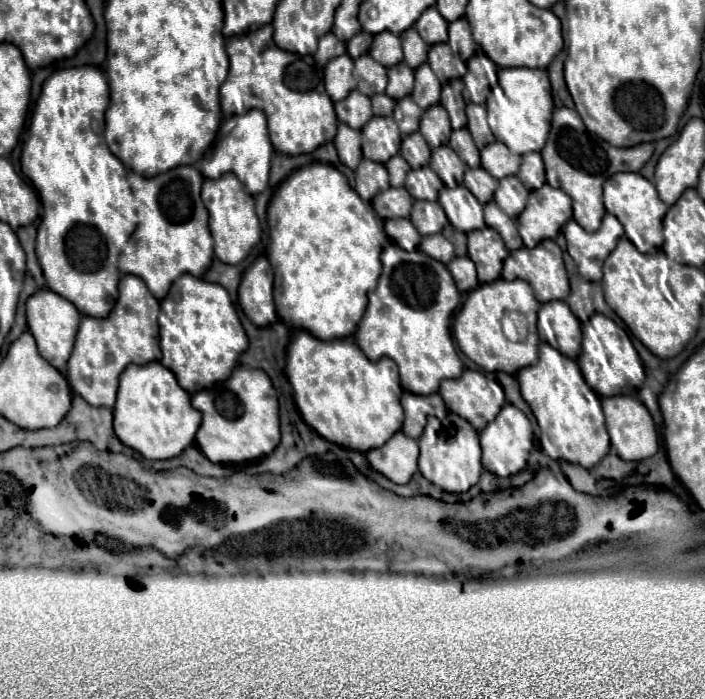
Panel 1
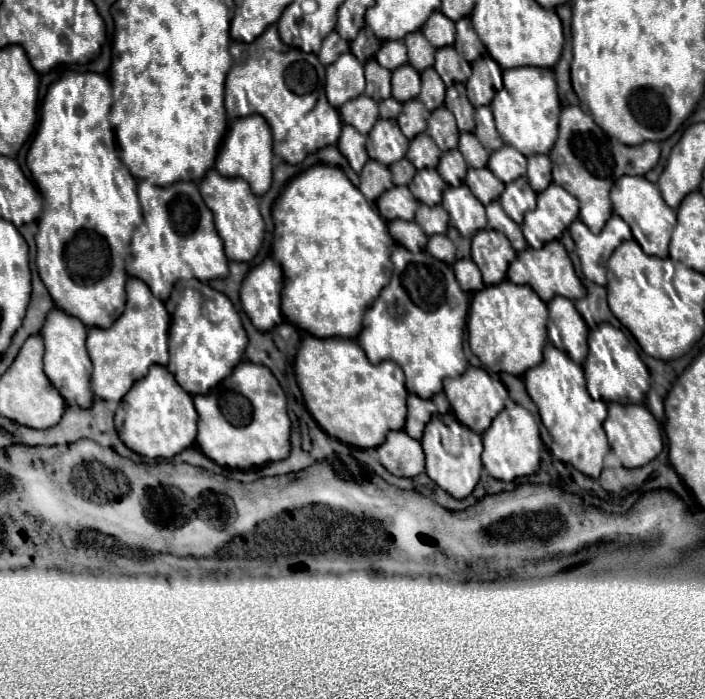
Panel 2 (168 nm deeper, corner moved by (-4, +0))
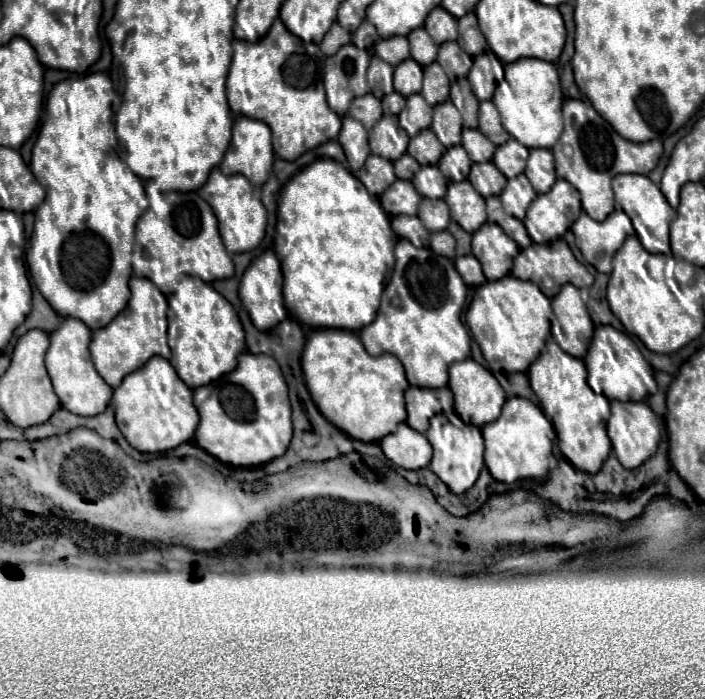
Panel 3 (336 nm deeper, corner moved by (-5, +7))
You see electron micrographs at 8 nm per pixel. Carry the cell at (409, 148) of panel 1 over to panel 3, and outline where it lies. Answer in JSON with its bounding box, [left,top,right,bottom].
[407,128,445,166]

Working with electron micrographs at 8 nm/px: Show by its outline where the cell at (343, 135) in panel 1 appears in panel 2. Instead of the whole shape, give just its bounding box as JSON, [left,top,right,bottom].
[338,125,368,173]

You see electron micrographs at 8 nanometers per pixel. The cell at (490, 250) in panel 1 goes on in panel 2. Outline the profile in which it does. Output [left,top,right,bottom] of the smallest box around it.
[472,229,516,285]

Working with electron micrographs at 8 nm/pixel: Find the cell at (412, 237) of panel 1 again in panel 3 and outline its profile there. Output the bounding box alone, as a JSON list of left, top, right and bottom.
[391,216,429,248]

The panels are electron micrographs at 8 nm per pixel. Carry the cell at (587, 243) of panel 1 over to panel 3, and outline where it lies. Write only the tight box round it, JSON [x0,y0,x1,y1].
[571,210,635,274]

